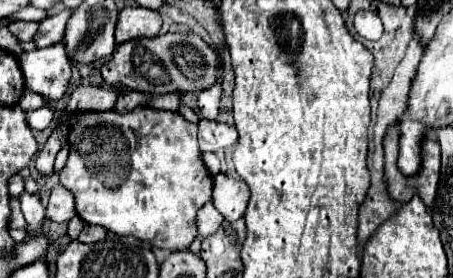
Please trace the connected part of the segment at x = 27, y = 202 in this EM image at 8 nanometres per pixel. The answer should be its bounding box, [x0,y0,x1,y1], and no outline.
[20,191,44,235]

